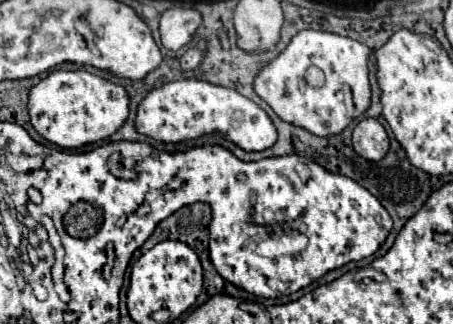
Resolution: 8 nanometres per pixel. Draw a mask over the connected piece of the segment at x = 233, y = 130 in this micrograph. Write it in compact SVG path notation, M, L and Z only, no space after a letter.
M170 81L152 89L138 105L134 127L140 135L162 143L184 143L208 133L220 133L244 151L264 151L276 143L276 127L254 101L234 89L208 81Z

